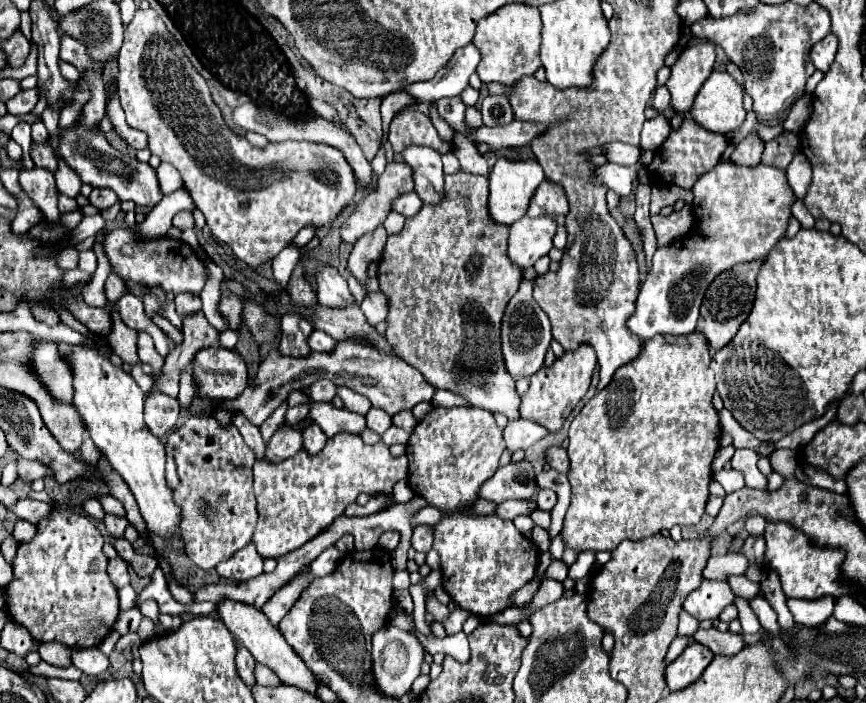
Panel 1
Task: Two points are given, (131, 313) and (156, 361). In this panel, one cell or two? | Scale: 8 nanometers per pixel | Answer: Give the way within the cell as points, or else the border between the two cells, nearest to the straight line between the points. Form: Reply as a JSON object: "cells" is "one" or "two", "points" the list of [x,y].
{"cells":"two","points":[[138,332],[144,331],[150,334],[150,336],[153,338],[153,343],[156,347],[156,350],[163,357],[165,357]]}

